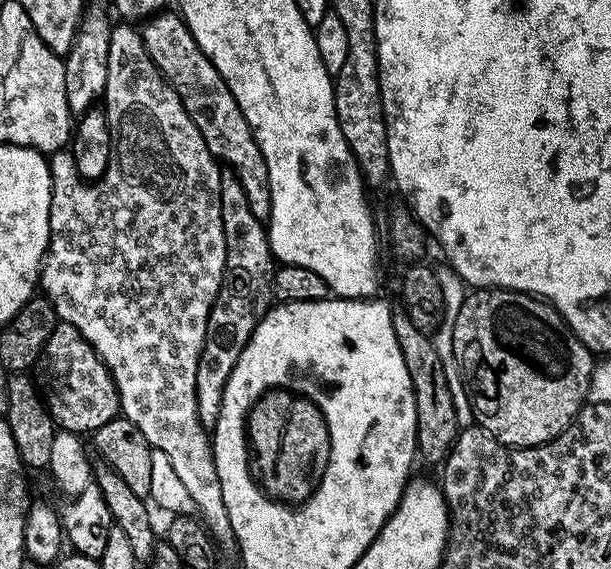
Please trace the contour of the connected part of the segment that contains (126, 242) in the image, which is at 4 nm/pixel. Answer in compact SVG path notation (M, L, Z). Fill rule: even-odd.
M120 22L115 25L110 34L110 58L108 59L108 73L106 74L106 90L102 97L102 107L108 113L110 138L112 139L112 153L110 166L106 170L103 180L86 182L76 175L76 169L66 166L63 155L56 154L51 157L52 170L52 197L50 198L50 238L48 239L48 253L44 255L44 266L40 269L39 287L43 295L54 306L57 317L63 323L74 326L90 342L90 346L104 359L104 364L116 383L120 395L120 411L123 419L134 422L142 434L152 444L153 449L162 451L170 460L179 481L186 486L187 493L194 498L194 506L199 519L214 533L221 553L237 551L236 538L232 534L230 518L226 514L226 506L222 502L222 482L218 478L218 470L214 466L212 457L212 442L205 425L200 423L198 414L198 398L196 397L196 379L198 378L198 362L204 349L206 326L210 318L210 310L218 298L218 290L222 286L224 267L226 266L226 238L222 226L220 213L220 178L221 165L215 156L210 154L198 126L186 114L178 94L168 85L164 75L154 66L148 57L144 45L144 37L136 32L131 23Z

